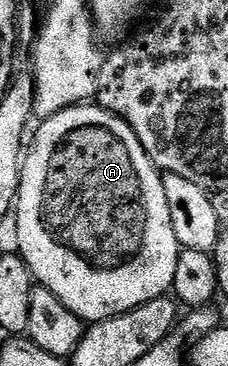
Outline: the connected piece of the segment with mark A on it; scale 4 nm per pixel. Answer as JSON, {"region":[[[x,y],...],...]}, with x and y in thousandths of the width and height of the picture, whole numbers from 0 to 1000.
{"region":[[[386,279],[215,317],[180,339],[193,342],[162,355],[140,407],[127,415],[118,407],[114,445],[88,464],[79,527],[88,689],[114,694],[123,724],[149,738],[154,773],[175,781],[219,781],[228,795],[259,806],[272,836],[320,844],[333,861],[382,877],[390,888],[430,883],[447,869],[531,863],[575,842],[623,836],[649,820],[689,820],[693,811],[750,801],[754,738],[781,727],[798,680],[781,650],[754,645],[746,563],[719,557],[719,495],[693,486],[684,451],[654,440],[640,410],[614,402],[579,347],[548,339],[531,317],[504,317],[491,306],[469,306],[465,298]]]}

